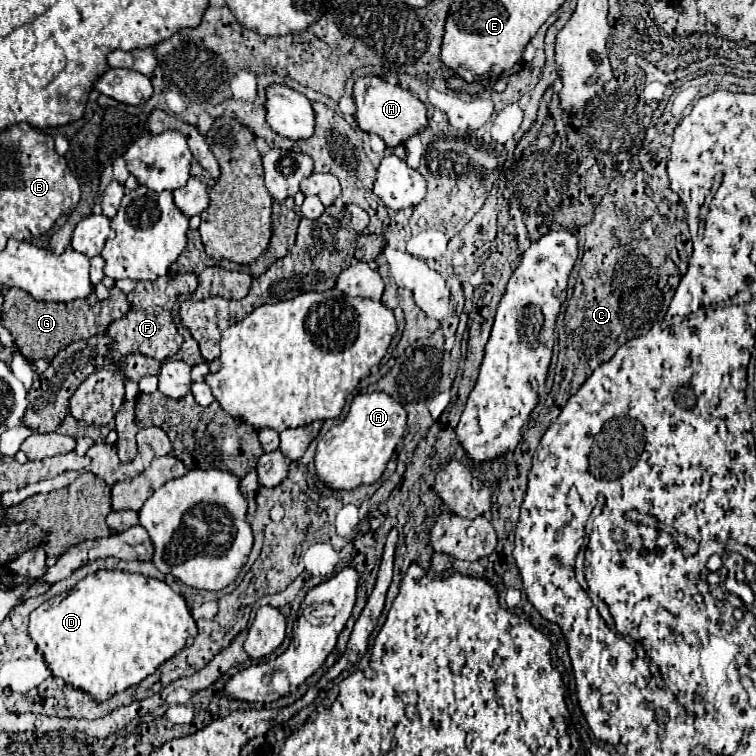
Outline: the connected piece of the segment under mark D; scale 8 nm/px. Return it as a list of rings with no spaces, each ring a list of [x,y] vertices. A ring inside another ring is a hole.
[[[107,569],[85,577],[67,595],[53,597],[39,605],[31,613],[29,635],[45,655],[45,661],[55,677],[61,677],[71,687],[91,693],[97,701],[105,701],[107,697],[121,693],[131,685],[137,685],[163,661],[181,651],[187,643],[187,637],[197,635],[197,625],[189,613],[185,599],[175,593],[165,581],[151,579],[141,573]]]

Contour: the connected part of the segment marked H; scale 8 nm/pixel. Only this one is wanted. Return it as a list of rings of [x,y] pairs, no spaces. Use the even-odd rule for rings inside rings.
[[[361,77],[353,87],[353,97],[357,105],[355,119],[359,127],[367,133],[377,133],[387,147],[403,145],[409,137],[427,127],[425,105],[413,93],[401,89],[399,85],[391,85],[381,77]]]

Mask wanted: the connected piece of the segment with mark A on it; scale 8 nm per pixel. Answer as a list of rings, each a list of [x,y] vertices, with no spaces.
[[[383,391],[355,395],[345,421],[331,427],[317,445],[317,475],[331,489],[355,489],[359,485],[371,485],[379,481],[397,443],[403,439],[405,429],[407,413],[393,397]]]

